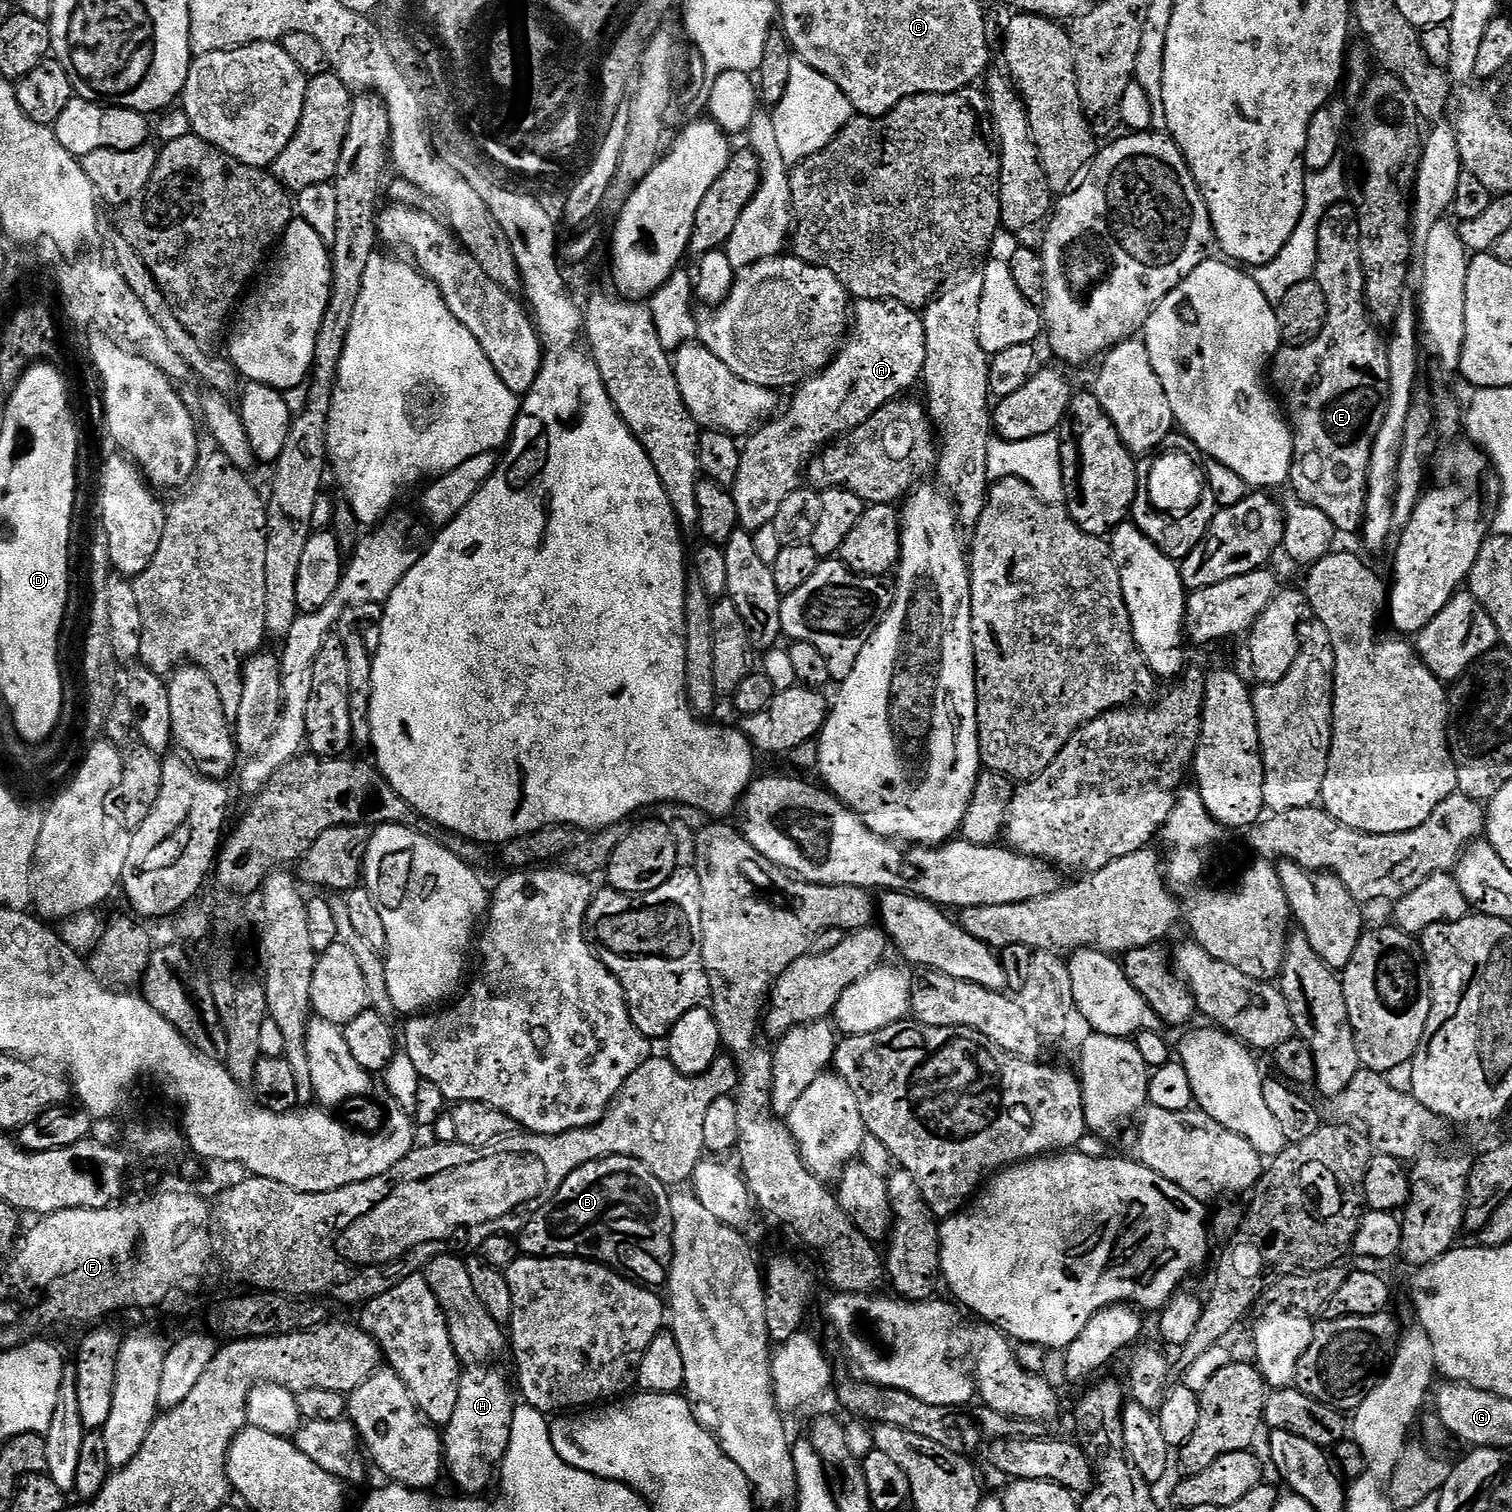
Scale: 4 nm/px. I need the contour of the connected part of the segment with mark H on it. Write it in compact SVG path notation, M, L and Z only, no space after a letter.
M465 1367L461 1371L458 1406L454 1406L454 1415L442 1428L446 1472L464 1491L461 1493L484 1494L488 1487L493 1487L499 1466L510 1446L513 1411L508 1380L498 1369Z

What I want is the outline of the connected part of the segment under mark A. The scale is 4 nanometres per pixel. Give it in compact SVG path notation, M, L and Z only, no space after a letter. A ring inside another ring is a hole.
M856 300L850 335L841 344L835 360L821 372L809 376L791 393L792 408L761 424L743 441L738 478L734 478L730 489L734 506L738 506L739 527L745 532L754 533L770 524L774 514L778 514L778 506L782 506L782 502L786 502L786 498L801 487L808 461L829 442L864 424L866 418L873 416L882 406L903 397L907 393L904 391L914 387L923 377L925 362L926 330L924 317L917 309L907 308L902 302L893 300Z

